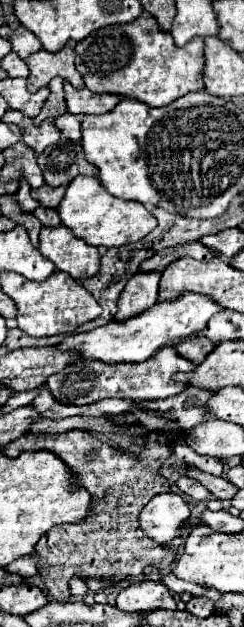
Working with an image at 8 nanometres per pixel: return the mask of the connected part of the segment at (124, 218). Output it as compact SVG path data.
M74 177L66 187L66 195L58 207L62 223L70 227L76 237L88 241L88 245L94 247L122 247L126 243L144 239L158 225L156 217L142 203L116 199L94 181L98 181L98 177Z

